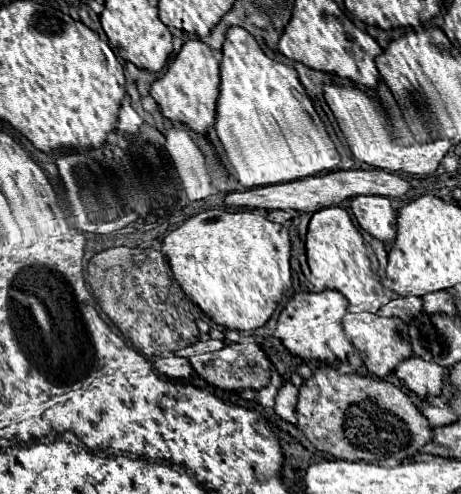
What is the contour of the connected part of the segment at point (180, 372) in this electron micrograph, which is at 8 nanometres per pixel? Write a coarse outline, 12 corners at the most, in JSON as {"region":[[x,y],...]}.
{"region":[[178,356],[156,358],[154,368],[166,378],[190,378],[192,366]]}

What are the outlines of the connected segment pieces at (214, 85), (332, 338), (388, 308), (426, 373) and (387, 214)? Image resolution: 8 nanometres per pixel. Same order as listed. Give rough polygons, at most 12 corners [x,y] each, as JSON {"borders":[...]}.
{"borders":[[[188,40],[150,86],[168,120],[214,126],[218,60]],[[336,290],[298,292],[274,336],[298,358],[342,364],[348,302]],[[418,296],[390,300],[376,314],[410,322],[422,312]],[[418,356],[398,364],[410,392],[440,394],[444,368]],[[356,196],[350,202],[360,228],[392,242],[396,212],[384,196]]]}

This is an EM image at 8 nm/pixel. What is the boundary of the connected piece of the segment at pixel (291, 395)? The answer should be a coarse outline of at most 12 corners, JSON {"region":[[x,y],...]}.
{"region":[[286,382],[276,396],[274,412],[296,424],[298,388]]}

